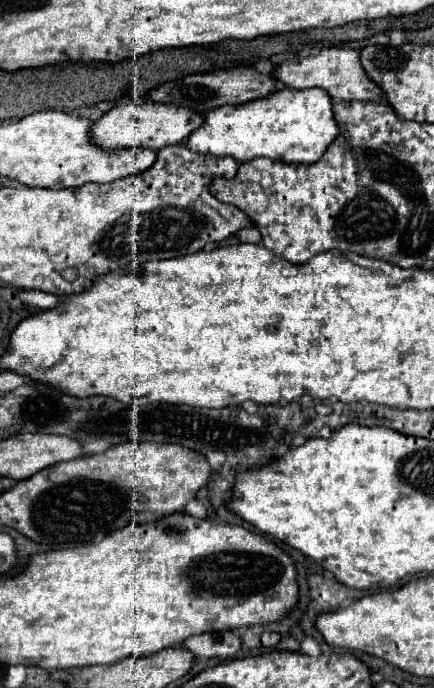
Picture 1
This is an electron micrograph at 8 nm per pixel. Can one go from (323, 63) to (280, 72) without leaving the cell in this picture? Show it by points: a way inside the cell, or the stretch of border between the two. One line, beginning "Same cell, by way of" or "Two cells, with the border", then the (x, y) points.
Same cell, by way of (301, 69)

